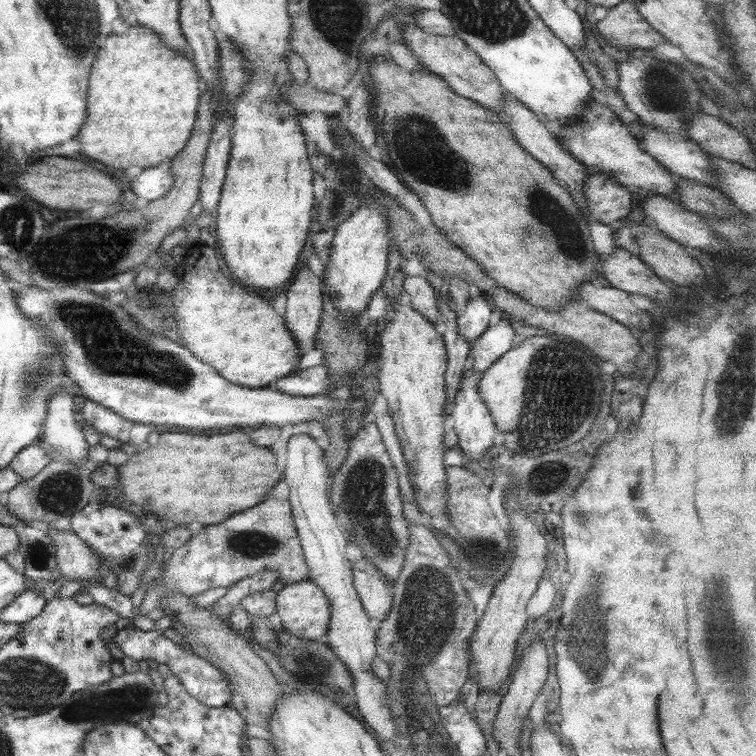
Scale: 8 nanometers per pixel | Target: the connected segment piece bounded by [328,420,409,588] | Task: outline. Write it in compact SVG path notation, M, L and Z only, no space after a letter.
M365 421L358 433L351 436L344 462L331 474L328 493L334 513L342 515L338 519L347 522L346 534L351 534L355 539L352 544L362 551L364 559L376 567L388 580L390 587L394 588L393 583L405 562L409 533L407 520L402 514L403 499L398 474L374 422Z

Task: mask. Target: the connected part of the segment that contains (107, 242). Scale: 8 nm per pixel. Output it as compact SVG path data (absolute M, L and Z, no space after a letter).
M219 41L218 44L222 88L218 94L214 94L207 86L203 87L190 138L180 152L171 158L173 186L170 191L164 197L149 202L145 207L135 207L128 212L114 214L114 218L104 218L102 230L100 220L96 222L94 218L66 218L58 220L56 224L50 224L48 230L44 230L38 244L32 248L34 252L27 264L34 264L40 274L64 280L69 285L76 283L76 280L92 284L144 266L148 262L148 257L160 249L163 239L168 234L187 225L190 210L199 200L205 153L218 118L218 108L230 110L233 104L232 96L241 94L249 78L246 61L238 48L232 42Z

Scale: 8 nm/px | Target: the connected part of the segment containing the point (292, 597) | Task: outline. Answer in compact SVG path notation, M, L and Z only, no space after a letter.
M303 581L286 585L276 594L276 616L274 621L281 629L294 637L302 639L319 639L328 633L331 607L326 593L314 582Z

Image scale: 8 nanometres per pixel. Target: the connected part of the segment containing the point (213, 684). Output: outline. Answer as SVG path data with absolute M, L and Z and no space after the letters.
M128 627L120 631L118 630L112 643L118 644L116 648L121 648L124 656L133 658L139 663L148 662L154 667L166 665L188 694L192 695L200 703L204 703L204 705L210 708L228 706L231 698L231 689L223 672L214 667L212 663L206 661L206 659L196 656L191 650L182 648L162 633L162 631L156 628L151 631L143 631L134 627Z

